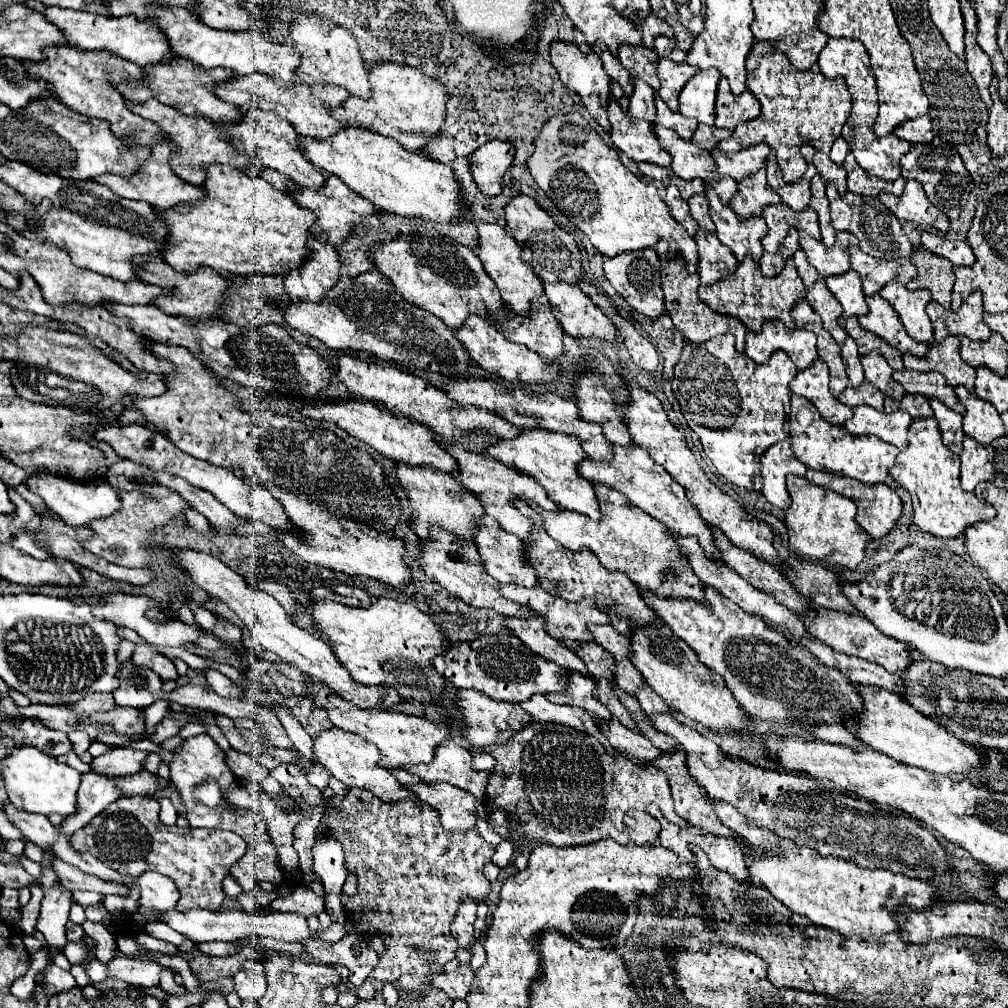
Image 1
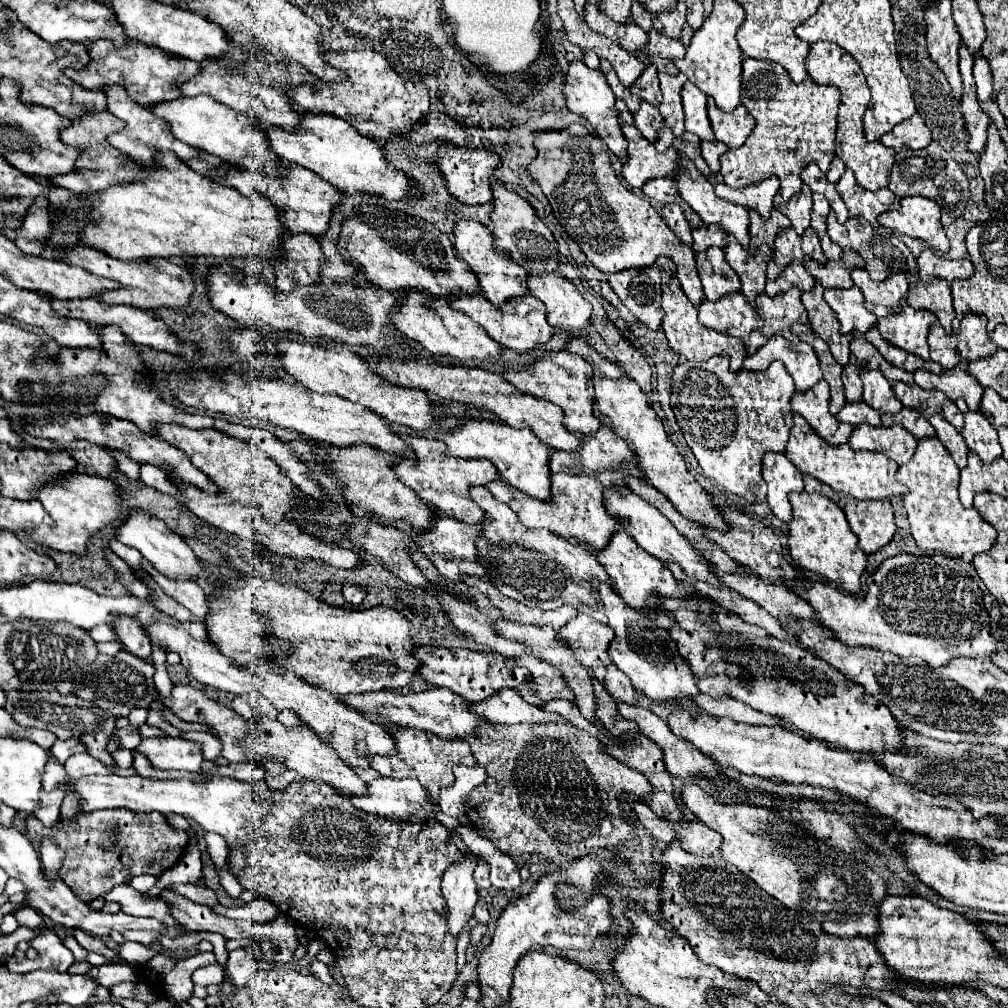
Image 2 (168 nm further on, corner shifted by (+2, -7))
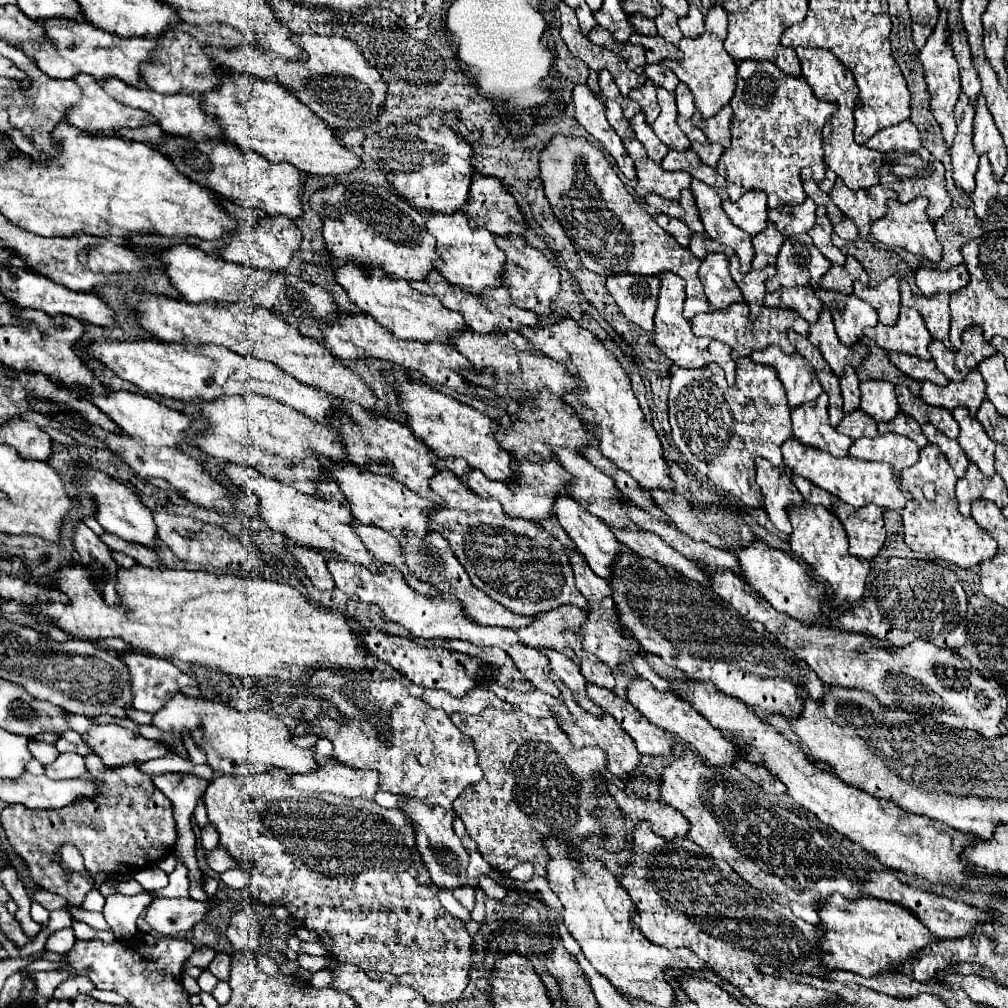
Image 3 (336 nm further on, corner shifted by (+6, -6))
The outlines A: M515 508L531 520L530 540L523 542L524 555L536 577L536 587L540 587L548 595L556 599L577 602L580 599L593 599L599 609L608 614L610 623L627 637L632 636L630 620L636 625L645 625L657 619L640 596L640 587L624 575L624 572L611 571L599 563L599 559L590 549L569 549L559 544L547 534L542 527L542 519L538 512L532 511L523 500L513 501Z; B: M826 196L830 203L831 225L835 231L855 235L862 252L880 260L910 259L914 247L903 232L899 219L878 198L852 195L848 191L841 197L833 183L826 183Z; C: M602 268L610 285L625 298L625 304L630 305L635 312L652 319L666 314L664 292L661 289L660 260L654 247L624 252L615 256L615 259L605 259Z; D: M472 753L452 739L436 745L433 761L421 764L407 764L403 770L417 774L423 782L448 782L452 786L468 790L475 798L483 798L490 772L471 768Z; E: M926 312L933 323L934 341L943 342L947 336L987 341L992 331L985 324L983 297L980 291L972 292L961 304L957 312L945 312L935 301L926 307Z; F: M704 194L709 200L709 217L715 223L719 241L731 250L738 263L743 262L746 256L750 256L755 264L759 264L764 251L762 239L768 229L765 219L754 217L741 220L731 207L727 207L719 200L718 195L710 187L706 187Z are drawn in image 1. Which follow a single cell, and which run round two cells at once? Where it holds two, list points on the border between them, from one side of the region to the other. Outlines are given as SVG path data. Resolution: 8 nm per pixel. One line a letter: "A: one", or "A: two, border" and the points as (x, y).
A: one
B: one
C: one
D: one
E: one
F: one

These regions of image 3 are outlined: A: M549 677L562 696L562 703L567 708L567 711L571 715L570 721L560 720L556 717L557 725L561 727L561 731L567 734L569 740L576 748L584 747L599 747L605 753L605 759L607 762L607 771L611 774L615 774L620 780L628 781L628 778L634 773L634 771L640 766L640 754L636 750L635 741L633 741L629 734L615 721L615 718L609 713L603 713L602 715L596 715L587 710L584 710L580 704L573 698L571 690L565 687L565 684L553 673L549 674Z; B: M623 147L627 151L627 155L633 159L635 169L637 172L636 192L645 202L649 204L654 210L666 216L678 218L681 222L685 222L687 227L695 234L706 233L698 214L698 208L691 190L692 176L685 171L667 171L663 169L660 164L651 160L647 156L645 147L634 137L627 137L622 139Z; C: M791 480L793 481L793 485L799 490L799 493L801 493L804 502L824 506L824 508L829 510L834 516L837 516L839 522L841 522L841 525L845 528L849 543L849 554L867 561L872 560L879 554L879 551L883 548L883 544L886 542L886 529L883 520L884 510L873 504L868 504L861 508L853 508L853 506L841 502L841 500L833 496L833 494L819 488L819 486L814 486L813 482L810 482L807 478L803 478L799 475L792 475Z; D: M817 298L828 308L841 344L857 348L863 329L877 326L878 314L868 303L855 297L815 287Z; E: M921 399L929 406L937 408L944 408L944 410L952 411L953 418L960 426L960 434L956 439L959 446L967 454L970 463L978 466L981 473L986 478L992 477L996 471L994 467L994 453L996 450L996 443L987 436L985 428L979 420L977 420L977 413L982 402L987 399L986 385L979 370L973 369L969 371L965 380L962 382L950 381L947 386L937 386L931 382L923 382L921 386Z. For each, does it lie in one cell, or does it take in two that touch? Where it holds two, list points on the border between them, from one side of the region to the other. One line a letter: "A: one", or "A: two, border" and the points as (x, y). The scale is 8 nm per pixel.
A: one
B: two, border (689, 188), (686, 187), (676, 200), (669, 200), (657, 193), (649, 193), (644, 198)
C: one
D: one
E: two, border (951, 410), (962, 405), (975, 417)

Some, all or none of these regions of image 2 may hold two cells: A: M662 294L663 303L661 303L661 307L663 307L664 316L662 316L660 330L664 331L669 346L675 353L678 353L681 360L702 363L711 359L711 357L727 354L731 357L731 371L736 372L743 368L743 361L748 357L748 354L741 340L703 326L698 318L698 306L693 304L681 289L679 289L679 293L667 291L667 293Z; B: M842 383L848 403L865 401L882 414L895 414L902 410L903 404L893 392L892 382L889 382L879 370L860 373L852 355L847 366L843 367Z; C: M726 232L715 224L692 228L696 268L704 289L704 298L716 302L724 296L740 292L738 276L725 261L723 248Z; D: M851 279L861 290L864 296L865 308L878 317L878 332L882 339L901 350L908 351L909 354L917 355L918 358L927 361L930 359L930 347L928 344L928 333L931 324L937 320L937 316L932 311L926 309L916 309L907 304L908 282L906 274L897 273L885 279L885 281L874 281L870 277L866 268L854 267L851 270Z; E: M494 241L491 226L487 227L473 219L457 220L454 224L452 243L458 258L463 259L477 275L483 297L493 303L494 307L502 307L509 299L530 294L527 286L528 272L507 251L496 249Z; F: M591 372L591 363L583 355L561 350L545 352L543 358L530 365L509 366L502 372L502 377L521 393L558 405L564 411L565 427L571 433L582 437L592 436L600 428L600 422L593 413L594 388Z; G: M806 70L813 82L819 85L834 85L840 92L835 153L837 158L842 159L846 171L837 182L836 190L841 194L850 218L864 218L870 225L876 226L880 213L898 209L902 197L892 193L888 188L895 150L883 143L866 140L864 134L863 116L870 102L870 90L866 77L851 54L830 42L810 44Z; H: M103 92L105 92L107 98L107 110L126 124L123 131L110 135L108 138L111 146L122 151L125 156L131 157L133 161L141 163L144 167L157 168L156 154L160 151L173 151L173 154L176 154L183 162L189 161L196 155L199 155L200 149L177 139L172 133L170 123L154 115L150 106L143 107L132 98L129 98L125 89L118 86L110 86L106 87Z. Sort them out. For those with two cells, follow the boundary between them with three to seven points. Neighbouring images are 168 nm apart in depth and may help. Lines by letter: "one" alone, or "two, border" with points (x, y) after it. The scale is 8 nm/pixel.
A: one
B: two, border (860, 373), (862, 387), (862, 400)
C: two, border (722, 248), (711, 245), (706, 250), (695, 252)
D: two, border (905, 300), (903, 299), (900, 302), (895, 311), (878, 318)
E: one
F: one
G: two, border (846, 168), (853, 173), (854, 179), (864, 188), (869, 190), (887, 188)
H: one

